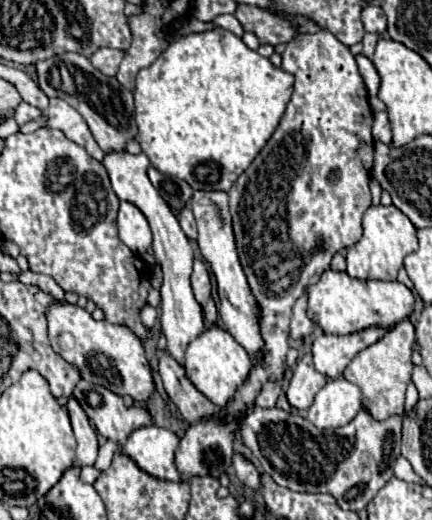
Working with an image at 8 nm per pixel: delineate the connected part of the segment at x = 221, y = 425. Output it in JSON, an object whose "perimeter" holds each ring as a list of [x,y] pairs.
{"perimeter":[[[326,29],[314,35],[298,33],[282,53],[282,69],[296,77],[288,109],[274,135],[244,171],[240,185],[232,185],[232,189],[228,191],[238,257],[250,291],[260,309],[258,327],[264,341],[264,357],[252,359],[254,365],[246,381],[222,407],[226,411],[224,415],[206,415],[200,421],[188,425],[176,449],[176,469],[182,481],[190,481],[194,475],[220,477],[224,471],[228,471],[228,467],[232,465],[234,435],[240,429],[246,411],[256,403],[256,397],[268,381],[278,381],[284,377],[286,355],[290,349],[290,317],[296,299],[306,293],[306,287],[320,281],[322,273],[330,269],[330,259],[338,251],[348,249],[362,239],[362,217],[372,205],[370,177],[374,167],[374,117],[368,103],[366,85],[362,81],[362,75],[358,73],[354,55]]]}

